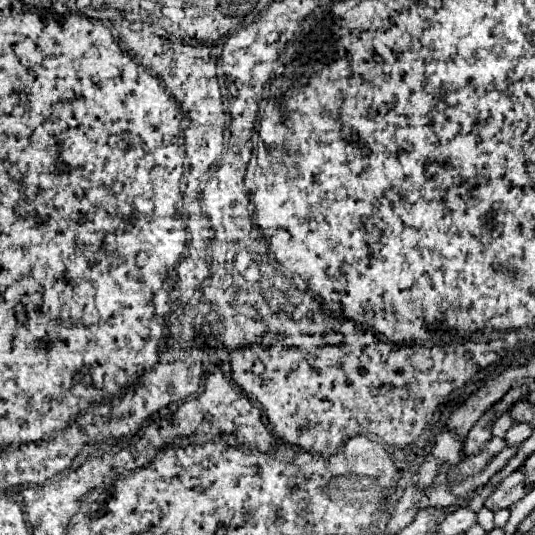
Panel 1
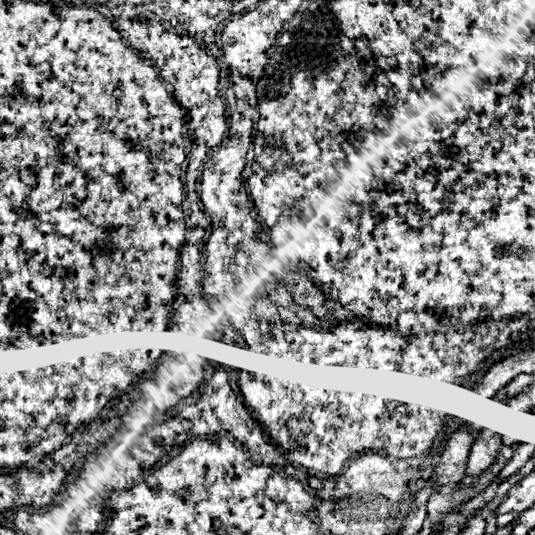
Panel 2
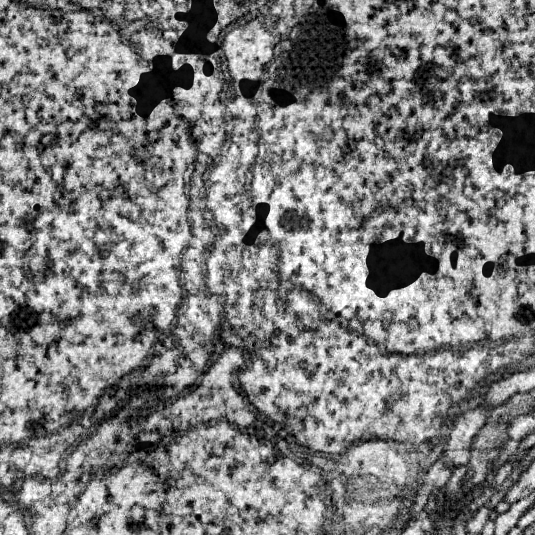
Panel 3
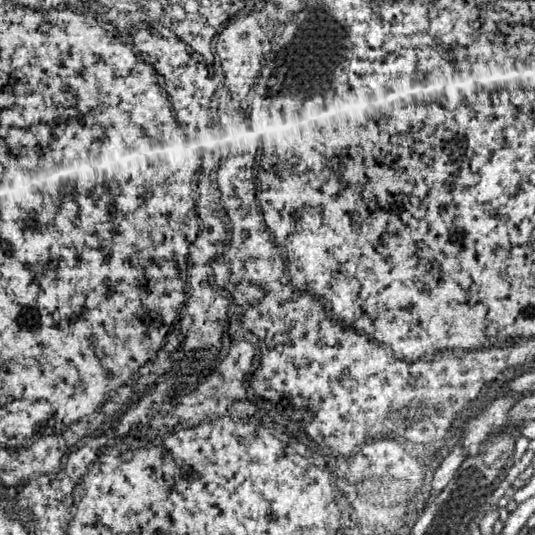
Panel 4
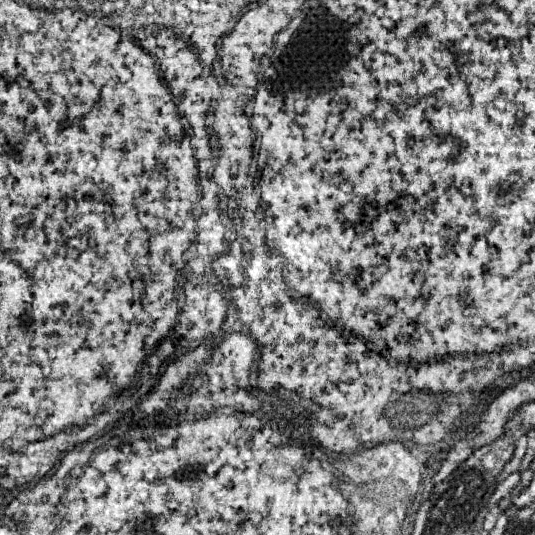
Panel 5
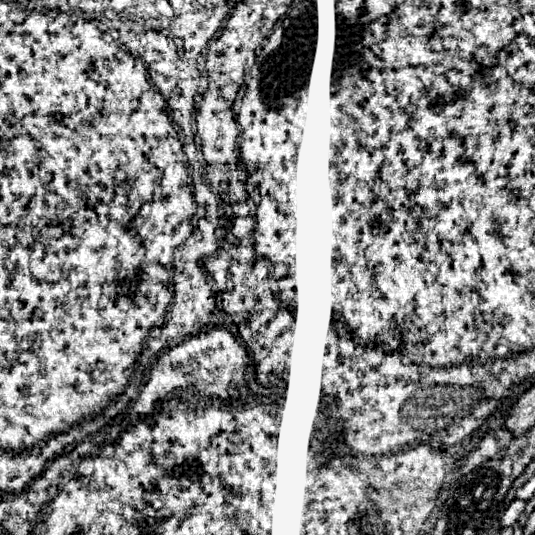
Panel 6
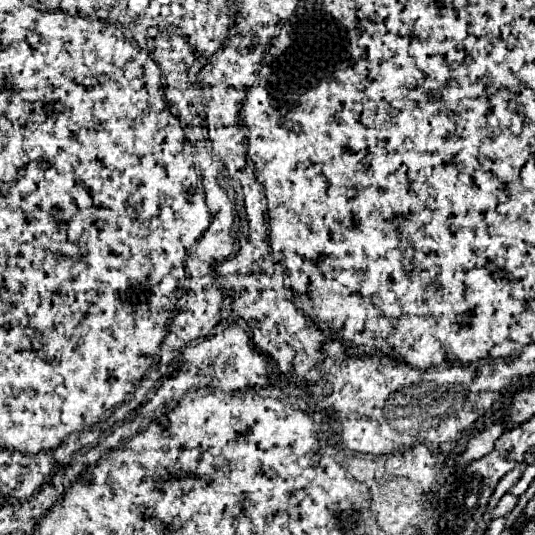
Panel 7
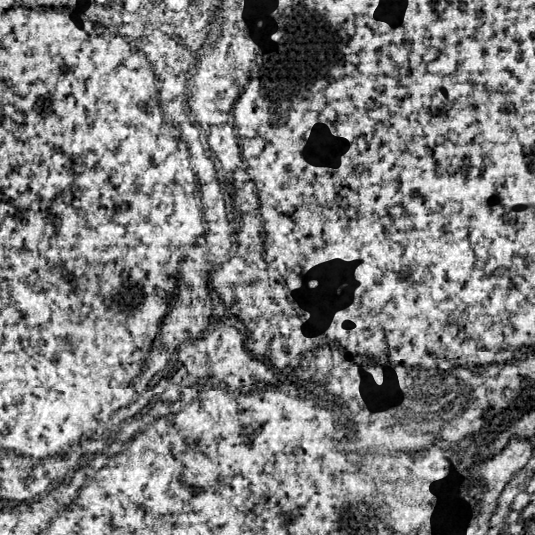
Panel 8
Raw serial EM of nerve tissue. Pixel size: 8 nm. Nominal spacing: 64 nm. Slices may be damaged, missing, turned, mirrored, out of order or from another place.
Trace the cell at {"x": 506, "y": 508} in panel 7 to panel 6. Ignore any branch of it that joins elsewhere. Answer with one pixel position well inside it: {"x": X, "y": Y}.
{"x": 515, "y": 510}

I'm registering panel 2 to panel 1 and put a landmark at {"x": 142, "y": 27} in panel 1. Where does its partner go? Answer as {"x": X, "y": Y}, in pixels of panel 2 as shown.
{"x": 140, "y": 18}

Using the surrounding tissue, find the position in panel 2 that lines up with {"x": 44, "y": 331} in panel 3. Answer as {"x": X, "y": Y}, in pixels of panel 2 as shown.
{"x": 41, "y": 327}

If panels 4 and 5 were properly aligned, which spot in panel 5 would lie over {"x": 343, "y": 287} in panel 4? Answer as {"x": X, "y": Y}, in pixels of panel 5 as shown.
{"x": 339, "y": 288}

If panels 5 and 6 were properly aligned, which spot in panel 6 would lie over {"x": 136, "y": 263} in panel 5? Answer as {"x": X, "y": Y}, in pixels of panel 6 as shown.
{"x": 124, "y": 262}

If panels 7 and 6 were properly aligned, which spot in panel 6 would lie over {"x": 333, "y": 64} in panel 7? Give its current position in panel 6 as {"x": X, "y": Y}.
{"x": 342, "y": 65}

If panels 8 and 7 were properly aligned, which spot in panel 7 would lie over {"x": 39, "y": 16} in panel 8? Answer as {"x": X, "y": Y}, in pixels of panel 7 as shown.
{"x": 46, "y": 16}

